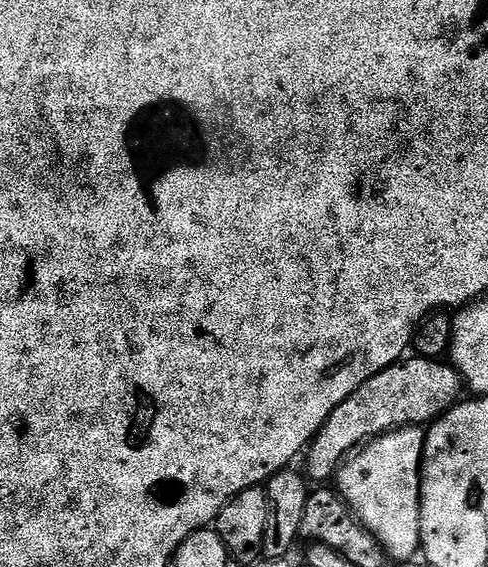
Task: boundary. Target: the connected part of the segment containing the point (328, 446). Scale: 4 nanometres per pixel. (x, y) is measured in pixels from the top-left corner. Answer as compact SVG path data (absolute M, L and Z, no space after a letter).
M406 356L379 371L379 375L367 379L359 391L343 399L343 403L331 411L327 423L317 432L303 457L303 469L308 480L313 483L332 482L337 470L358 447L393 429L405 429L409 425L428 426L453 408L462 397L461 374L452 364L432 357Z

